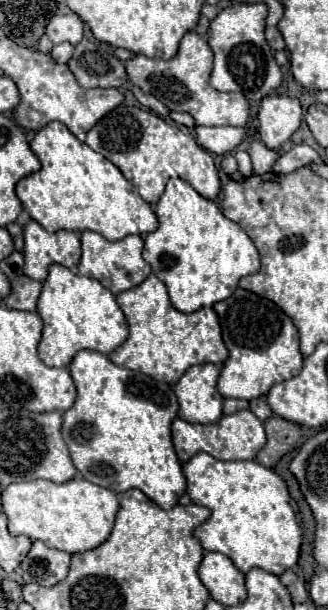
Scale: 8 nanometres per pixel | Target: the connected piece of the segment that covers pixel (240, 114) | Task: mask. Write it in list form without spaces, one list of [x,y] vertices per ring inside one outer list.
[[[188,32],[180,50],[170,60],[154,60],[142,54],[134,56],[126,64],[126,72],[132,84],[142,88],[148,94],[154,94],[164,106],[174,112],[188,112],[196,124],[202,126],[246,126],[250,118],[250,104],[240,92],[218,92],[210,86],[214,54],[206,42],[206,38],[196,32]]]

